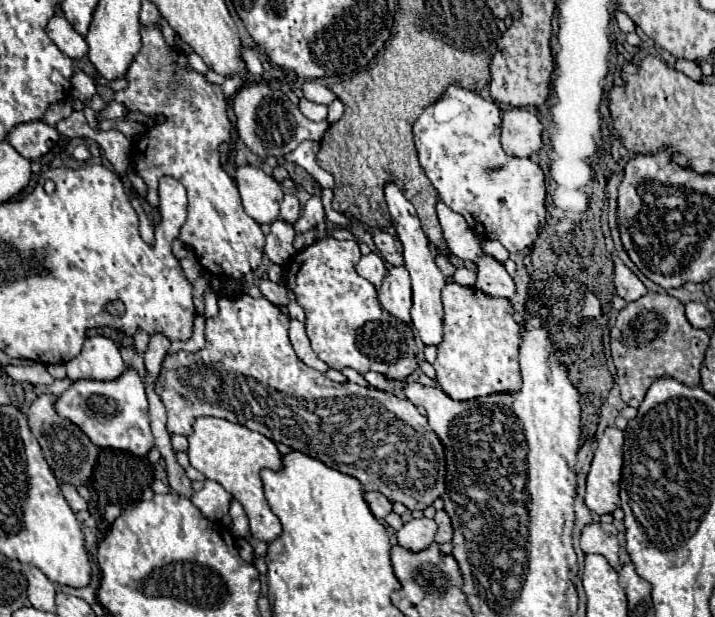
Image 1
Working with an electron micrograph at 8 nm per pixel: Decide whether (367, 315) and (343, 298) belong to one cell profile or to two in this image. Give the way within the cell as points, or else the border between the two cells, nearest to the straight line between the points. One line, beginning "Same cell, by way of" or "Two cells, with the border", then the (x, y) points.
Same cell, by way of (355, 305)

